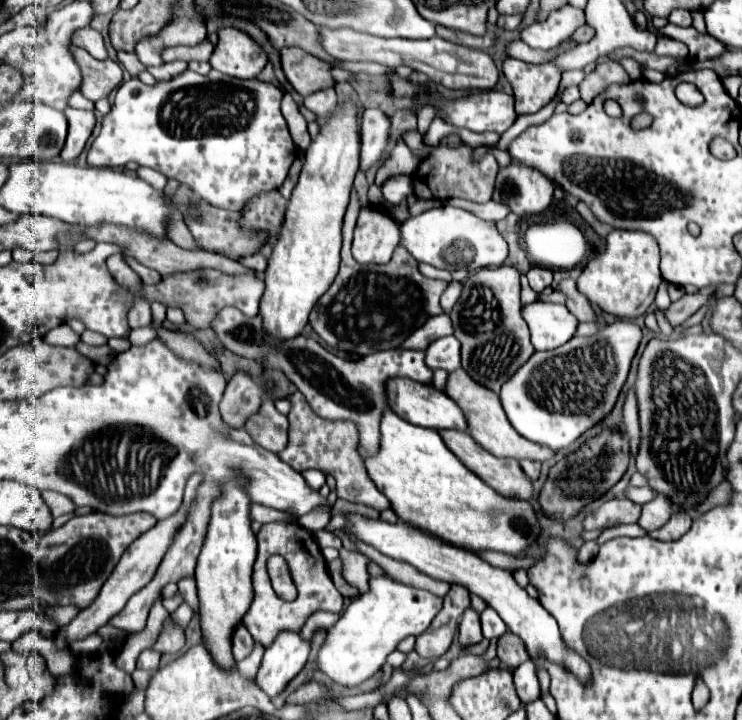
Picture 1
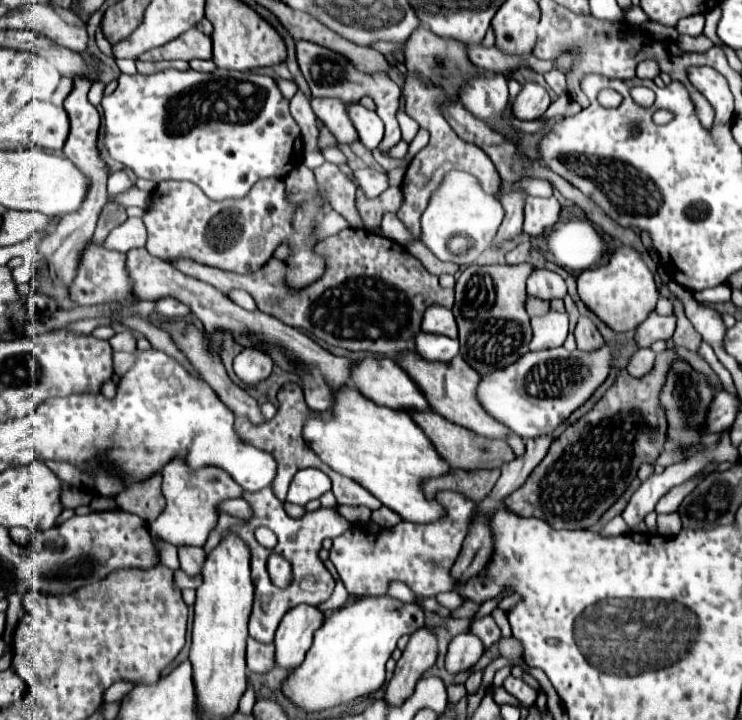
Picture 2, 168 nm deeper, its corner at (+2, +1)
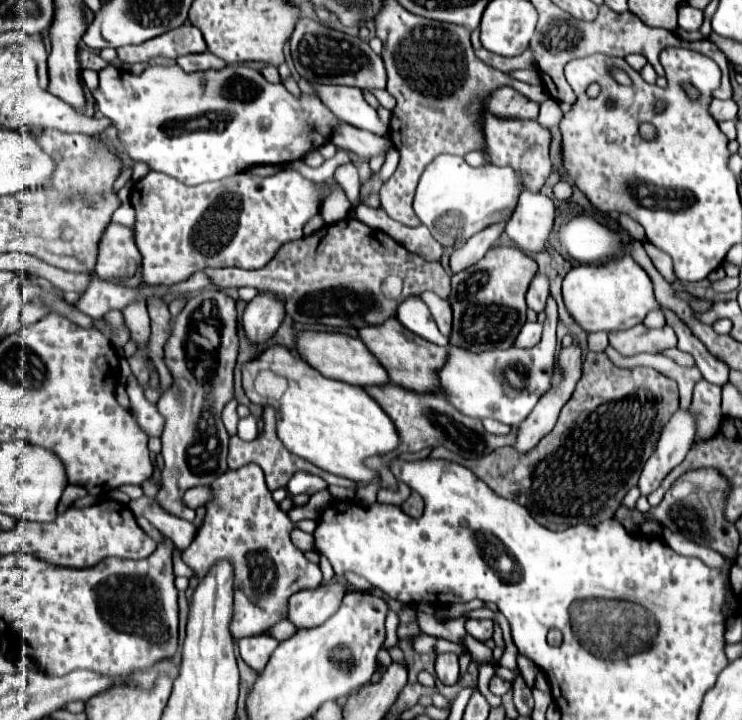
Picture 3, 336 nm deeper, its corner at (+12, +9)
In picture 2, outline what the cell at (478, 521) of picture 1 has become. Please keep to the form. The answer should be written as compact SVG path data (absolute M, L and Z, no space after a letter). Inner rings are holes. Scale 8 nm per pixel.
M346 387L338 393L338 403L334 403L332 413L330 421L312 417L304 425L306 443L326 465L358 481L404 521L434 523L446 517L446 509L436 499L428 501L424 497L422 483L426 479L444 477L452 469L406 411L378 407L356 387Z

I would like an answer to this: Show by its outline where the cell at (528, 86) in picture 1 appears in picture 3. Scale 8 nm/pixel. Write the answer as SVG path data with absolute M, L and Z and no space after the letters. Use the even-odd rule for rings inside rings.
M500 87L492 93L488 111L500 119L536 119L540 105L530 103L530 99L516 93L514 89Z

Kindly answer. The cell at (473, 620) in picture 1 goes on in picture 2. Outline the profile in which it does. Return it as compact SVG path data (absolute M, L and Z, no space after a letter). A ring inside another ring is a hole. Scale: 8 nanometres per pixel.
M462 631L448 645L446 669L450 673L458 673L458 671L470 669L480 659L482 653L484 653L482 641L478 637L474 637L472 631Z

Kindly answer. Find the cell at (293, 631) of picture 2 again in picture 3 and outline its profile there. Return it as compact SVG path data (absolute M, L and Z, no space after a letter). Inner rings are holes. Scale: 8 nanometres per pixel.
M342 581L322 583L316 589L304 589L290 597L288 619L298 629L318 627L328 621L340 607L348 585Z

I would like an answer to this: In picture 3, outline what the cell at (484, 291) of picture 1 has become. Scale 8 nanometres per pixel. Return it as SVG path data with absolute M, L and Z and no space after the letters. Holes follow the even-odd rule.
M492 247L476 265L452 275L450 305L454 311L454 325L450 343L476 353L512 347L516 335L526 323L524 295L536 271L536 261L520 249Z

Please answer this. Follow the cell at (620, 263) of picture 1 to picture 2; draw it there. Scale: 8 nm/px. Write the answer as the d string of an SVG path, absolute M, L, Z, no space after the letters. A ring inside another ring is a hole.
M630 245L614 249L608 259L608 265L586 269L578 275L576 281L578 281L578 295L586 303L586 307L594 311L616 333L636 329L646 319L646 313L650 313L650 309L656 307L656 301L660 297L654 273L648 269L642 253Z

